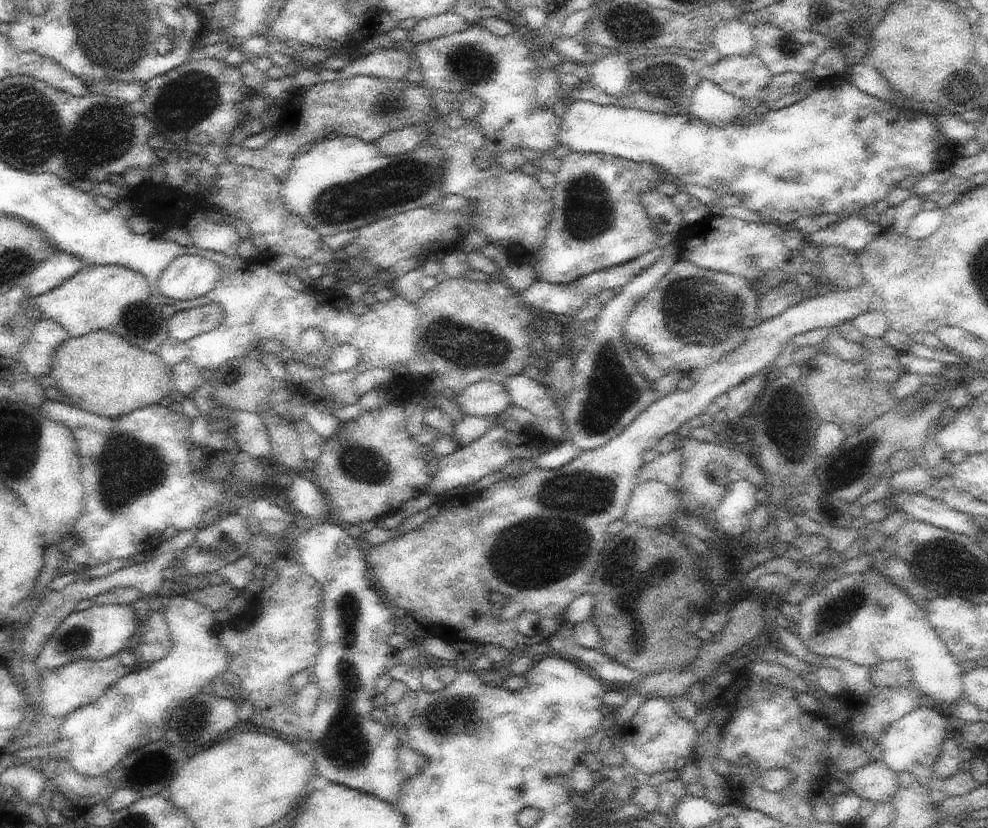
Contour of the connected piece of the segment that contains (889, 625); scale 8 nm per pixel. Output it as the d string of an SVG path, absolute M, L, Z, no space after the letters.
M877 566L874 569L868 569L867 574L866 572L843 574L842 576L839 576L838 579L829 582L829 585L820 592L806 597L806 600L802 603L799 630L796 636L800 638L808 650L810 652L814 652L814 654L850 660L860 666L870 666L872 669L876 666L876 664L878 664L878 662L882 662L882 660L886 660L886 662L888 662L889 659L906 660L906 662L910 662L910 666L912 666L913 679L911 682L914 682L914 684L916 684L922 692L926 692L930 698L938 700L938 702L942 702L941 704L943 705L950 704L950 706L954 706L954 704L960 700L960 696L964 696L964 683L962 680L964 680L965 672L962 672L960 662L957 661L956 658L950 654L950 652L948 652L946 644L942 642L942 639L938 636L938 633L934 630L934 628L932 628L932 624L930 624L925 610L922 610L918 604L916 604L916 602L908 596L908 594L904 594L904 590L900 590L898 586L894 586L894 584L892 584L892 582L890 582L886 577L881 566Z

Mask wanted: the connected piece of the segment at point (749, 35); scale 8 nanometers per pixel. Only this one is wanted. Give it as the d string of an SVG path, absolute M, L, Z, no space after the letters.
M740 20L722 22L716 29L713 46L722 57L746 56L755 50L753 27Z

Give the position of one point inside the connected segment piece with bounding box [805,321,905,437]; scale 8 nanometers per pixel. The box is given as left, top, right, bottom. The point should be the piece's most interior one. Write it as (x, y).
(851, 395)

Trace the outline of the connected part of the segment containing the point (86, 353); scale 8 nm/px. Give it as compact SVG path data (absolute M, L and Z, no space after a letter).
M110 330L70 337L54 354L50 377L76 407L95 415L120 418L135 410L157 405L162 398L176 395L174 368L158 352L142 350Z

